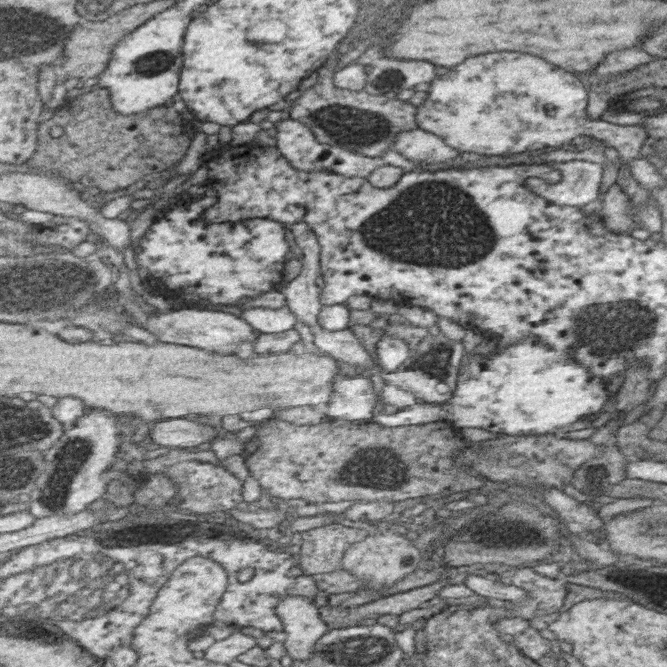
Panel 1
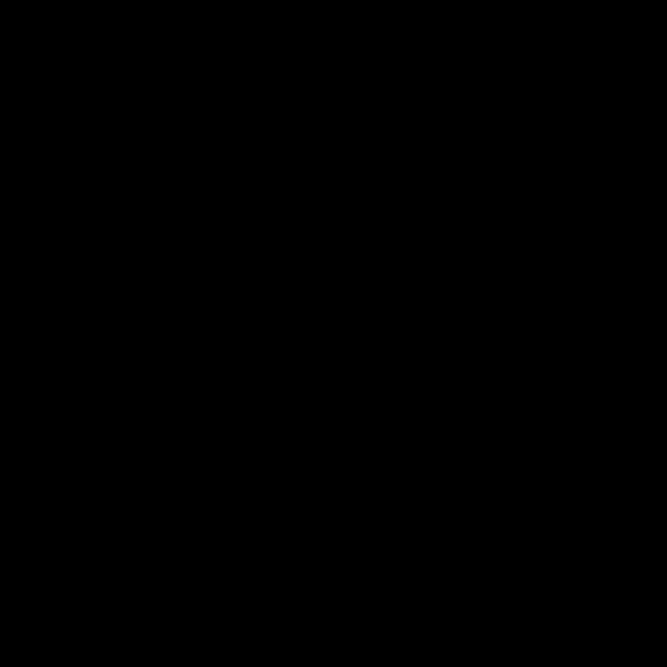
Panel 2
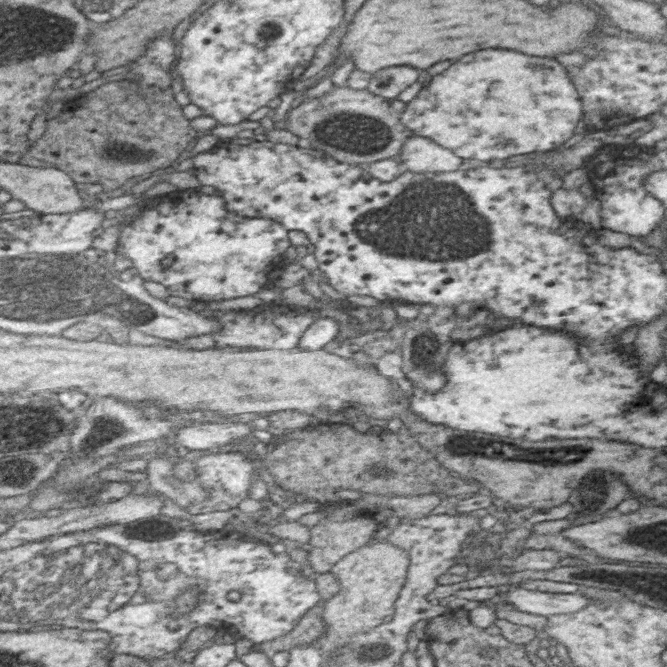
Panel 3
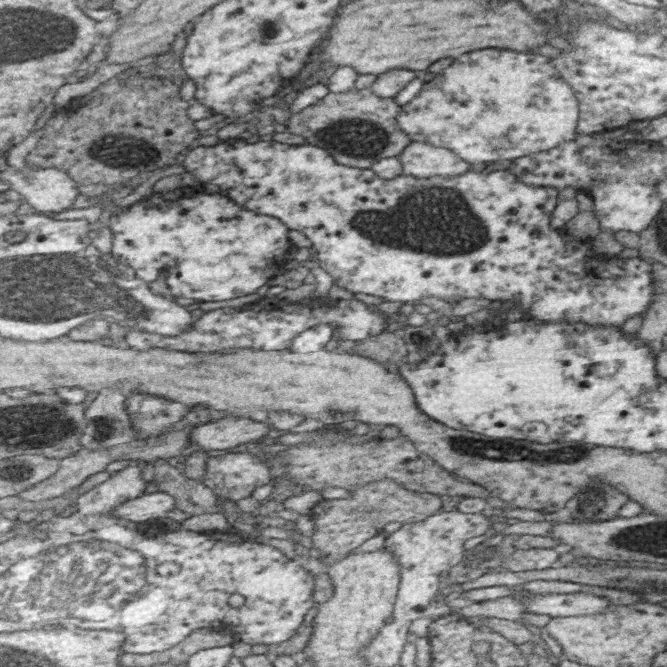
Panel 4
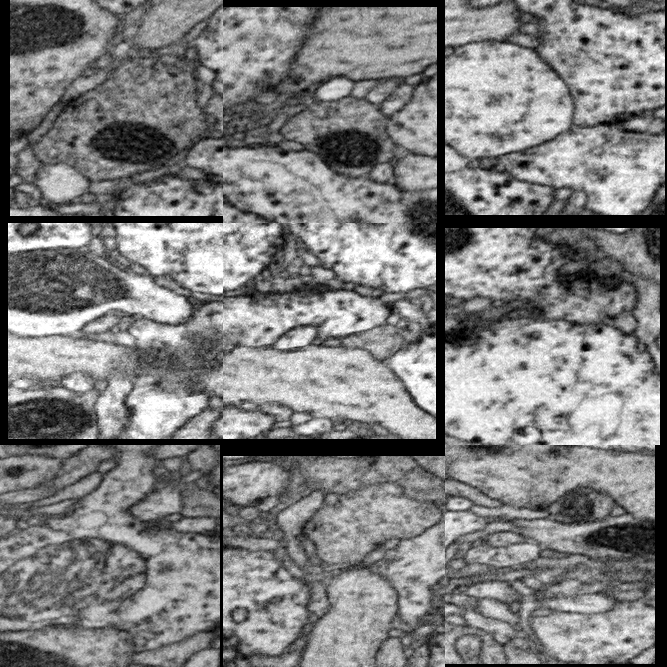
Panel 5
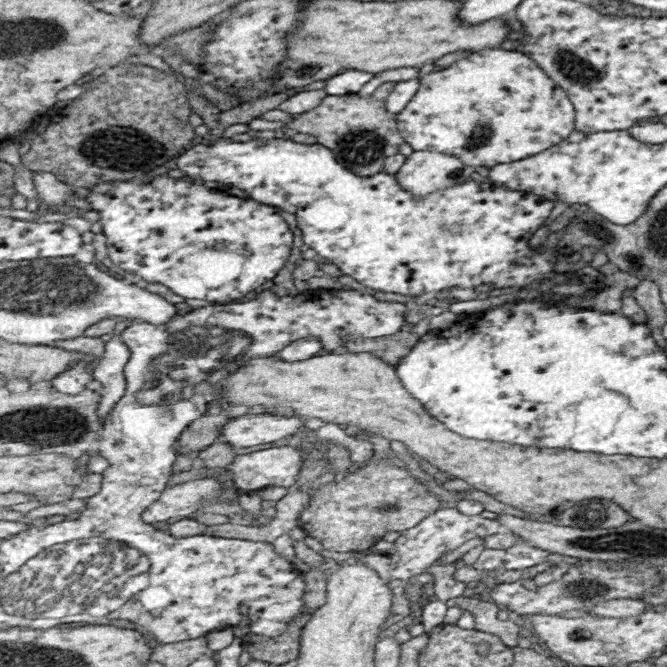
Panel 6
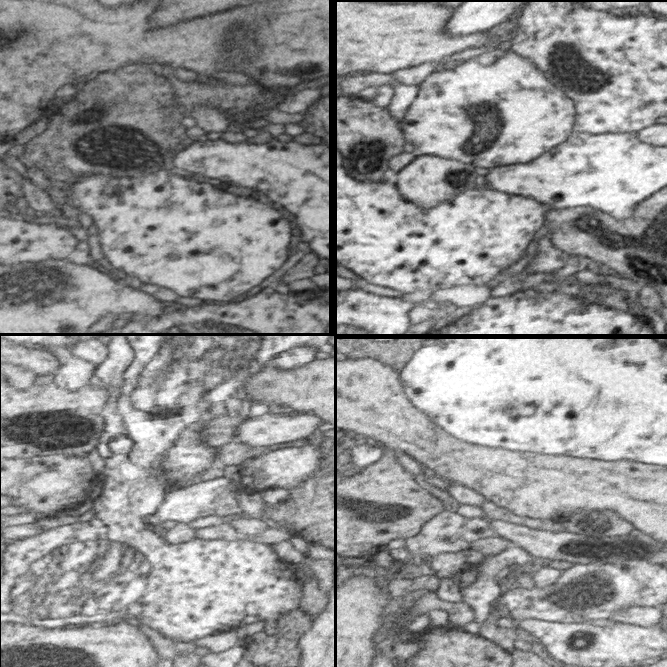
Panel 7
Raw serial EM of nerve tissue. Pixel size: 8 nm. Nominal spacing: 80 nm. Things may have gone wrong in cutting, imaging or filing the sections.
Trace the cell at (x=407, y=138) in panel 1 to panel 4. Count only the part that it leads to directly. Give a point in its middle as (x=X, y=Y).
(x=420, y=161)

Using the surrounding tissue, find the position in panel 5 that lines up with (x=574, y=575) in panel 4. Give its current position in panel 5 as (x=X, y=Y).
(x=561, y=572)

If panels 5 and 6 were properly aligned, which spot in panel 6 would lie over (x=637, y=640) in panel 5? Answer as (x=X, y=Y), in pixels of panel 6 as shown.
(x=650, y=643)

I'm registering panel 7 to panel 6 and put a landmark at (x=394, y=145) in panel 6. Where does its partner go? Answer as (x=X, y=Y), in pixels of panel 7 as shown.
(x=397, y=146)

